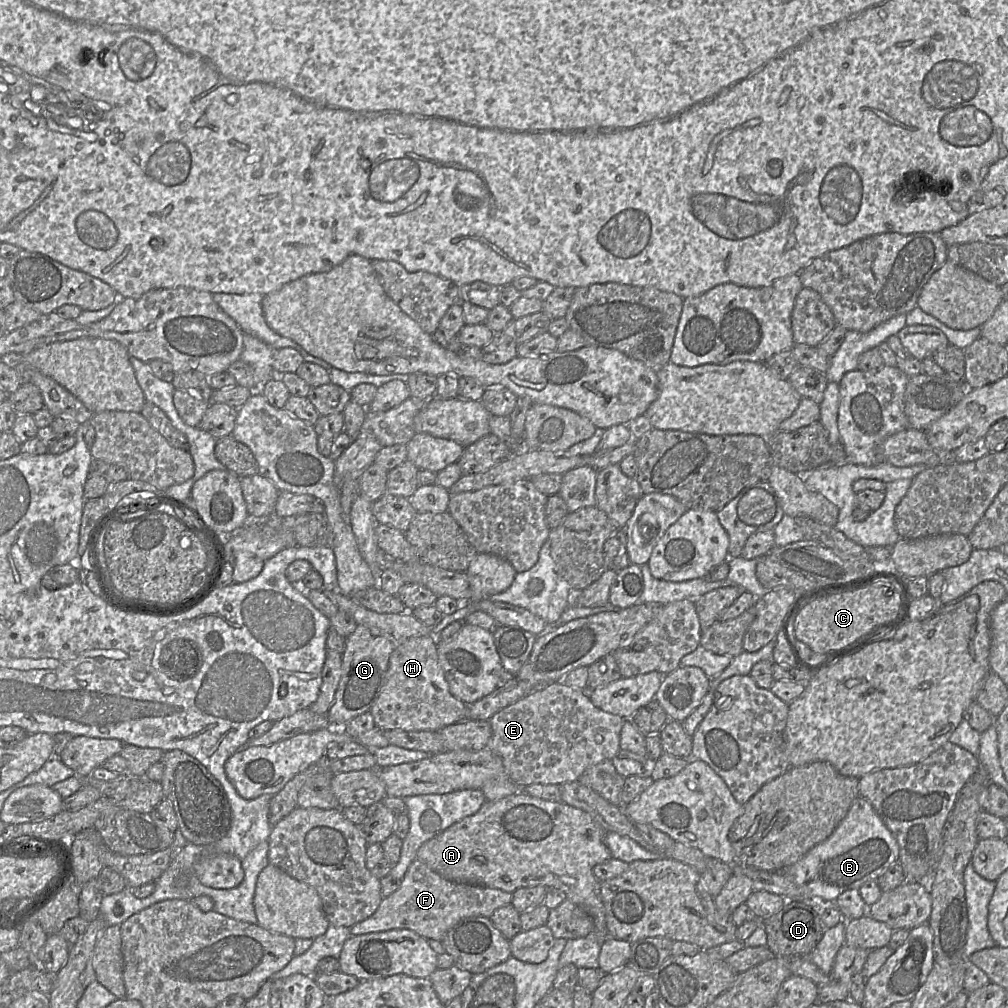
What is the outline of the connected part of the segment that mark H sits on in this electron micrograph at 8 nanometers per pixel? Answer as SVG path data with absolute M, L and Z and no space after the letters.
M431 633L412 637L394 648L385 683L370 709L377 730L433 731L467 719L468 705L453 696L439 663L437 641Z

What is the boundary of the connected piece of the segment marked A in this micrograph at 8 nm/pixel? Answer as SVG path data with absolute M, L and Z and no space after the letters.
M518 792L485 802L475 814L424 843L416 858L453 882L509 893L534 886L560 889L593 918L595 931L608 936L600 881L593 873L594 866L612 858L603 840L605 833L579 808Z

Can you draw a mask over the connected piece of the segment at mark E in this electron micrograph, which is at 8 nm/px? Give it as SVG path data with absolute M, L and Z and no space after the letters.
M562 681L538 689L494 714L488 721L492 728L490 746L502 759L509 779L519 787L530 784L564 784L577 782L591 766L612 760L620 752L620 733L624 718L593 705L584 689L570 687Z

